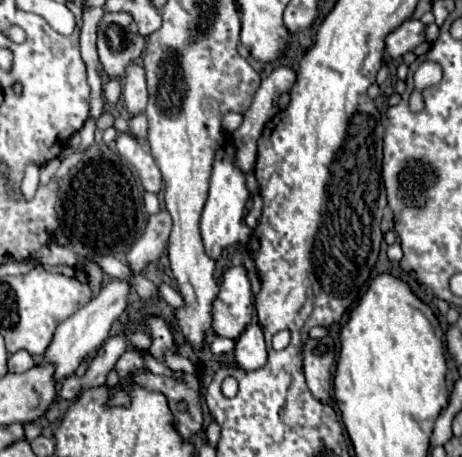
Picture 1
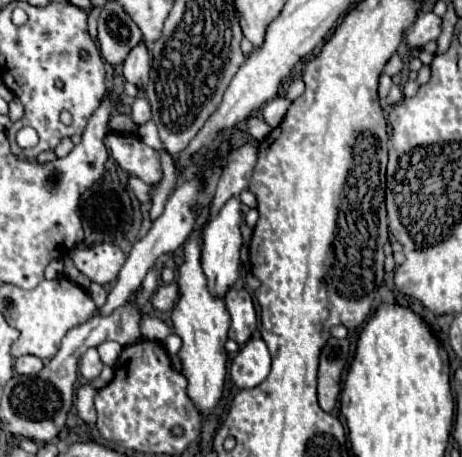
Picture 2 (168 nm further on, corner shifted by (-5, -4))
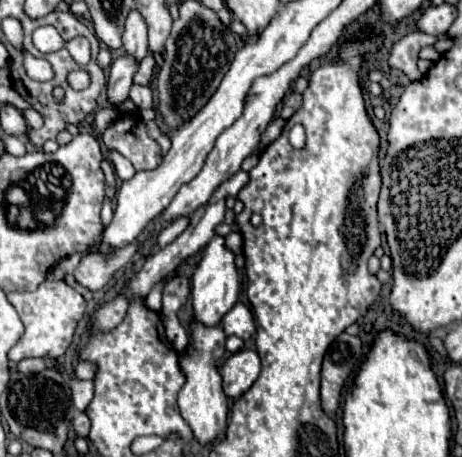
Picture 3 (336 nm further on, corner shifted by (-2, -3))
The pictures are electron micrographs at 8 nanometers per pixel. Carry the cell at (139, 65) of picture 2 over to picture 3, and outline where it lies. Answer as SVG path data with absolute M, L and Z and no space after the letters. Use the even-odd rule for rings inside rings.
M136 9L130 11L122 35L122 43L126 49L126 55L130 55L136 63L140 63L148 55L148 35L146 35L146 23L142 15L138 15Z

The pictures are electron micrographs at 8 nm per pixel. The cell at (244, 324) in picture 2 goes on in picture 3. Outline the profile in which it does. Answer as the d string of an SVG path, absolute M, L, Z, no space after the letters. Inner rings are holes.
M238 301L224 317L222 317L222 329L226 335L236 335L244 341L248 341L254 331L256 331L256 323L254 323L254 315L252 311L242 303Z

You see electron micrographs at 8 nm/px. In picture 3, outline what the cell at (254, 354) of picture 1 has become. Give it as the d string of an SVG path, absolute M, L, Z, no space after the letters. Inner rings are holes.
M254 349L236 351L220 367L220 375L224 379L224 393L232 399L238 399L244 391L252 387L260 371L262 371L262 363Z

